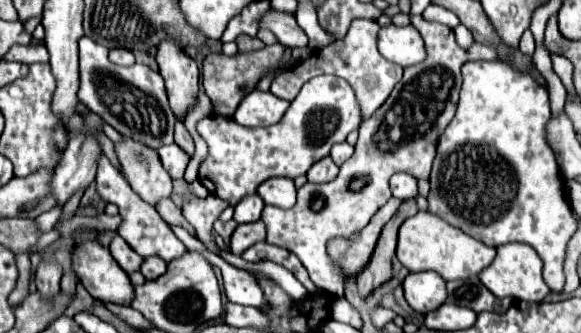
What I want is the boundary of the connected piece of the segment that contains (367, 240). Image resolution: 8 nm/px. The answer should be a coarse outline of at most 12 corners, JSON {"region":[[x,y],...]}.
{"region":[[390,198],[348,242],[328,244],[334,258],[360,274],[384,224],[402,202]]}

